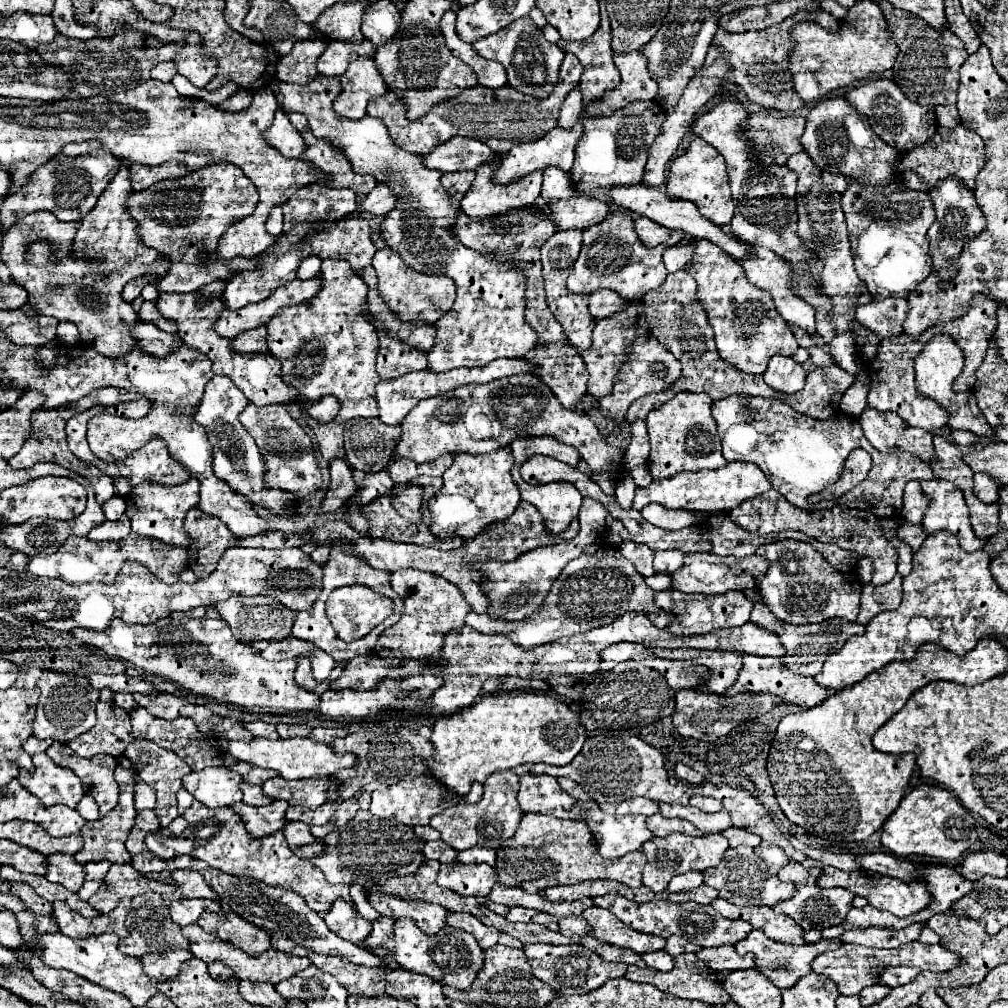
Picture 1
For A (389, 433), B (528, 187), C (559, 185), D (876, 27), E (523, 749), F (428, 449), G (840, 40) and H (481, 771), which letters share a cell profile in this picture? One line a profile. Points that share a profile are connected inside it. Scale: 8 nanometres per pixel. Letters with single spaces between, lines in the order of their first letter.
A
B
C
D G
E H
F

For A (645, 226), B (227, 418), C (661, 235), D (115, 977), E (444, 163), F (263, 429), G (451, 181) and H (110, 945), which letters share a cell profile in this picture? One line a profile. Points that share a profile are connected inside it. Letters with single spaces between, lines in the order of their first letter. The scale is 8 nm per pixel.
A C
B
D H
E
F
G

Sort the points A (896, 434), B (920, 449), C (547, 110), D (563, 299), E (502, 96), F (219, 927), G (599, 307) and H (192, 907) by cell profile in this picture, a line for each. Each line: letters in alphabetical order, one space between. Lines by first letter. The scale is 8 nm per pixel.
A B
C E
D
F
G
H

